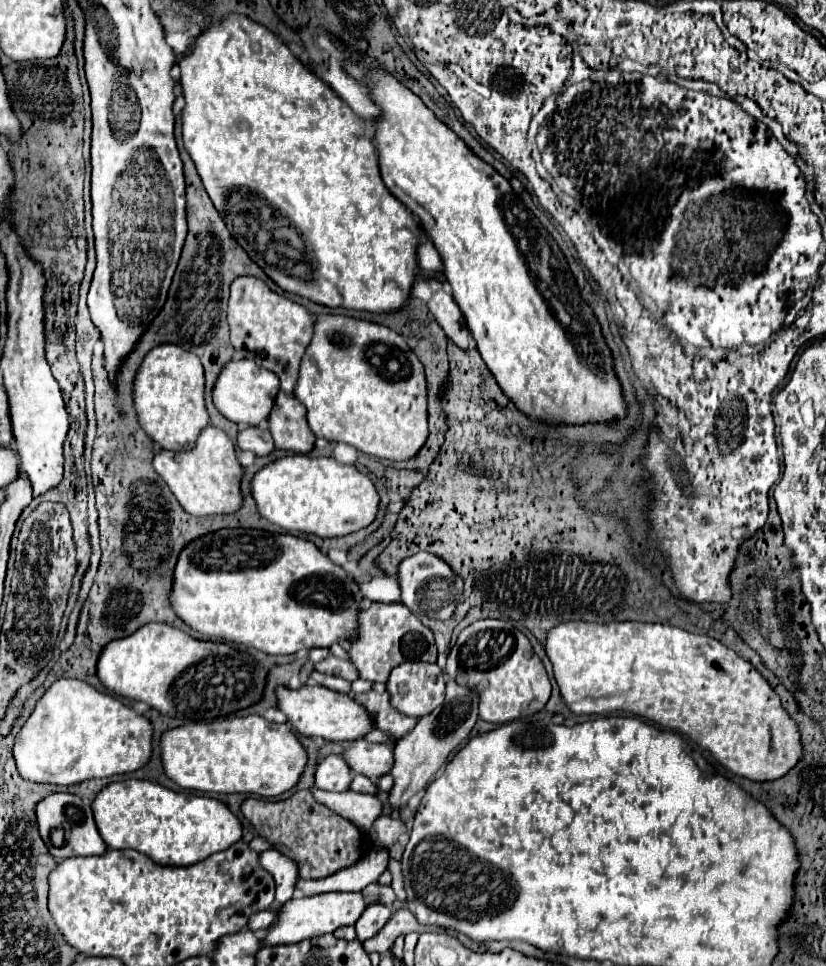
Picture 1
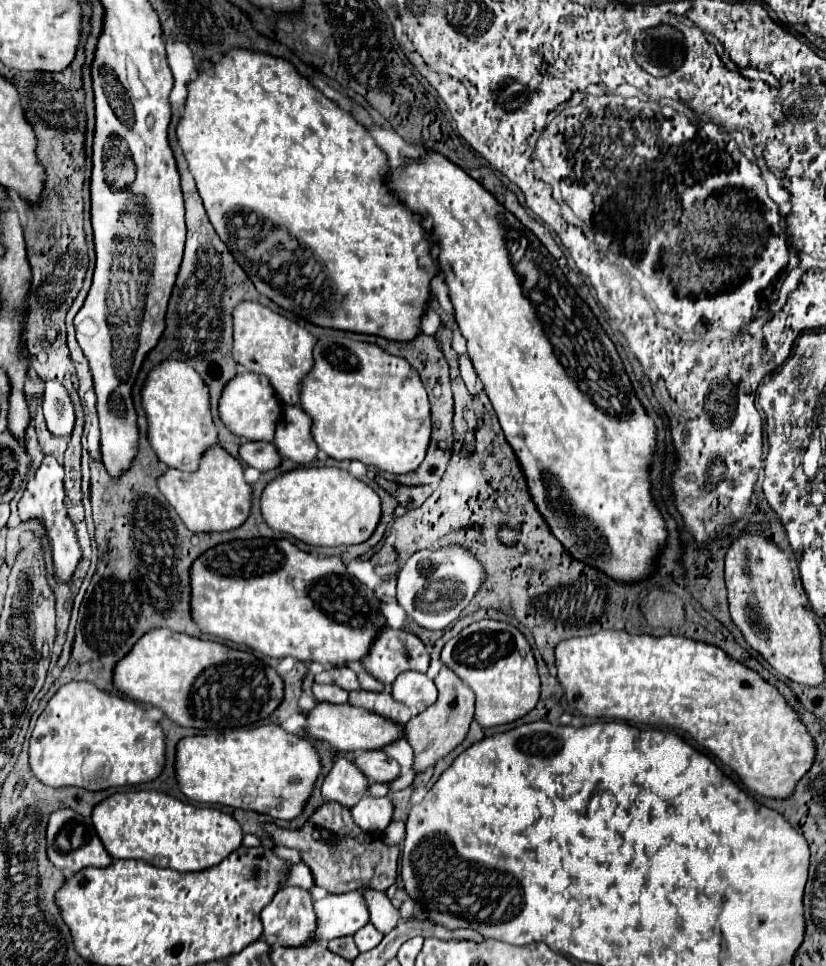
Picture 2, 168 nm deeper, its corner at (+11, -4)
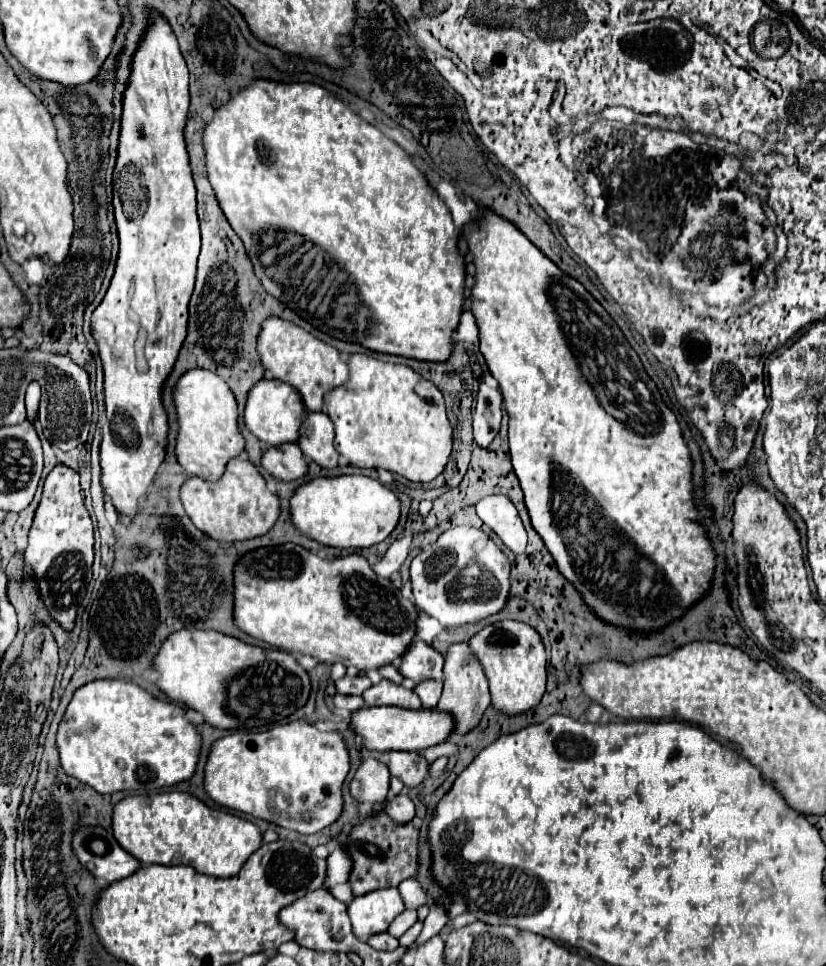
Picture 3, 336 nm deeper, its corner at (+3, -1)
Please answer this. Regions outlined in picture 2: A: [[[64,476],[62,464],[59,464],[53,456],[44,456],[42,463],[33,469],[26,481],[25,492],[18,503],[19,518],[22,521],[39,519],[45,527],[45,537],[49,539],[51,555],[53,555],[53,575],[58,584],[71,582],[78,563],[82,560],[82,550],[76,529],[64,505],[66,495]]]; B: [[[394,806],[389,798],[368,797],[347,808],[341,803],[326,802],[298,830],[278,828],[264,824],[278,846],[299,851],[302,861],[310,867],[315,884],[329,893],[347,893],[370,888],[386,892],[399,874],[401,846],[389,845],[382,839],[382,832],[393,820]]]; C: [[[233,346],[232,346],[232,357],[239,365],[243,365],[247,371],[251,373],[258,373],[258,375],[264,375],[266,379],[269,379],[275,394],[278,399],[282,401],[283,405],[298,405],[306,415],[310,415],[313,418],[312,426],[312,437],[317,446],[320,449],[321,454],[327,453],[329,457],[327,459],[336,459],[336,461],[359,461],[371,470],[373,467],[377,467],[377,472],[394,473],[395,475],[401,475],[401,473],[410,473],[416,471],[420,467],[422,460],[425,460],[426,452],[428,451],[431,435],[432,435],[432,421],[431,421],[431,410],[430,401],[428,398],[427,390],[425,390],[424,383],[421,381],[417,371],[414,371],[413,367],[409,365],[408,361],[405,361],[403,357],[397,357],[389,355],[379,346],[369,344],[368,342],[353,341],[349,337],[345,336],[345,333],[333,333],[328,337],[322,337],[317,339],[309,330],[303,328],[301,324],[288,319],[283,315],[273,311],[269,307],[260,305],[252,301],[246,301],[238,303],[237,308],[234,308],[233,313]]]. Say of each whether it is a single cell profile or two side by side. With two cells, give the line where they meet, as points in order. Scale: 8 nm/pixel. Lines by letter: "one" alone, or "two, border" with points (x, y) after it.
A: one
B: two, border (350, 808), (352, 819), (363, 830), (380, 835)
C: two, border (318, 339), (312, 351), (313, 366), (301, 383), (298, 404)

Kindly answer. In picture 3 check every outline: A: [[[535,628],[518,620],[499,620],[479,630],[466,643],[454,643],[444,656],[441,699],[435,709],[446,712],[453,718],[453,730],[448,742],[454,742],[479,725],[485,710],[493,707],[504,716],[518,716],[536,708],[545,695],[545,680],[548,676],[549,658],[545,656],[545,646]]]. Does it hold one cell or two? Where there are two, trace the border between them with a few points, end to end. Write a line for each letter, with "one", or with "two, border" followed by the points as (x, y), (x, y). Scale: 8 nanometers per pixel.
A: two, border (466, 642), (468, 650), (477, 660), (486, 677), (490, 704)

